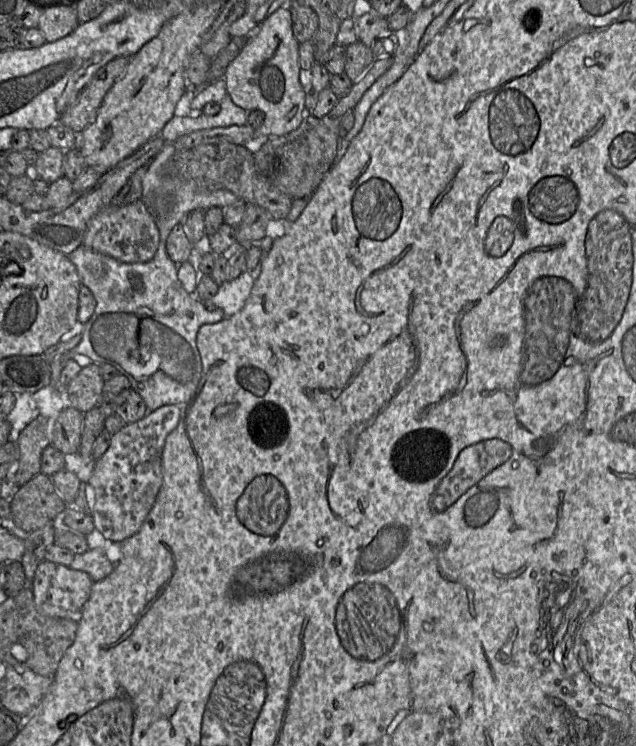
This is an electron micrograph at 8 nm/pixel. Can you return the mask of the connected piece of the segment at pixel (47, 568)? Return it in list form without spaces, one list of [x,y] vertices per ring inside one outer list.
[[[44,560],[36,569],[31,589],[36,608],[41,614],[54,618],[69,618],[78,622],[93,583],[94,581],[86,572]]]

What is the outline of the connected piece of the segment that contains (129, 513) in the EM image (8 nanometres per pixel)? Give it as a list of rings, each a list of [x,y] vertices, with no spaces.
[[[164,405],[148,412],[139,421],[126,424],[111,437],[104,455],[95,461],[88,483],[94,488],[92,518],[95,529],[112,542],[138,532],[152,509],[163,482],[162,457],[167,436],[177,427],[181,411],[177,405]]]

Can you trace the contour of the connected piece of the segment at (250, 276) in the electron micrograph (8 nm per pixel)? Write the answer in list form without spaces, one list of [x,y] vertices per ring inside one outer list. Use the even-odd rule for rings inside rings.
[[[261,263],[253,271],[245,271],[238,278],[219,286],[217,294],[211,299],[226,317],[238,313],[249,299],[253,285],[261,273]]]

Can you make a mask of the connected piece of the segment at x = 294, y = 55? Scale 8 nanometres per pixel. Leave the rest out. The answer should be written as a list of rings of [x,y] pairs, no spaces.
[[[284,4],[266,17],[257,31],[252,32],[237,57],[224,73],[227,93],[233,103],[245,110],[260,110],[265,114],[263,124],[257,130],[261,135],[282,136],[296,130],[306,115],[305,91],[300,82],[299,43],[292,32],[289,4]]]

